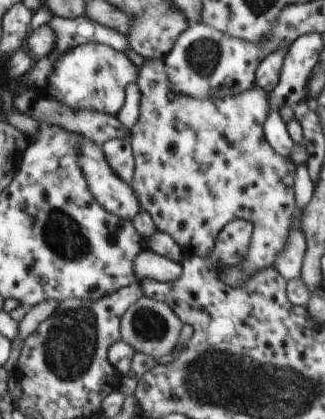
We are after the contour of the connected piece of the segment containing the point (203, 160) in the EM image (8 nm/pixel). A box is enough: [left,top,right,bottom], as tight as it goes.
[129,59,306,287]

